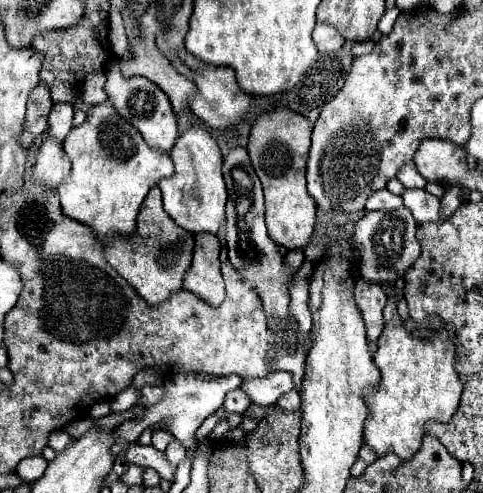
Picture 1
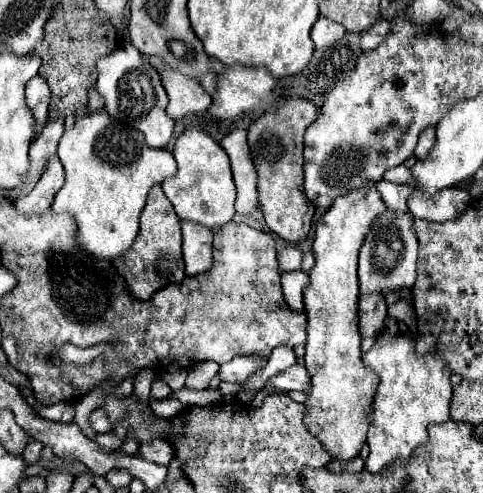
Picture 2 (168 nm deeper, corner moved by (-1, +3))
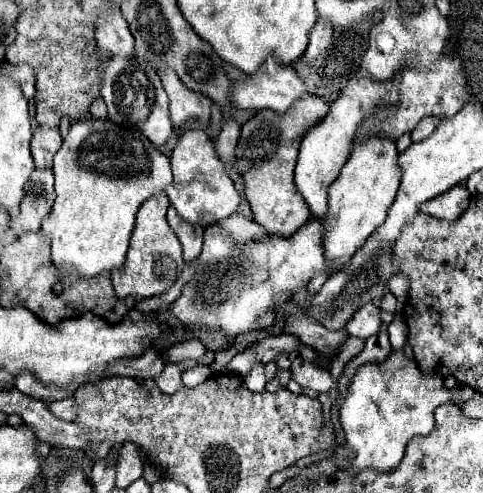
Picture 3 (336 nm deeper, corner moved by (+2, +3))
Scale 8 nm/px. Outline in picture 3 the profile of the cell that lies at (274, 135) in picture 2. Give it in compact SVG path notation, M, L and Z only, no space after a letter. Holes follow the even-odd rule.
M318 95L302 97L294 101L286 113L276 113L272 109L258 111L250 117L240 131L236 145L236 167L240 169L244 181L244 195L252 207L254 219L268 233L296 233L308 219L310 209L294 185L294 167L300 151L300 141L304 133L326 117L330 103Z

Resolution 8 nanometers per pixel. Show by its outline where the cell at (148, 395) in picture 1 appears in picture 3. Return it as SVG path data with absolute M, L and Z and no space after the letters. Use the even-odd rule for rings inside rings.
M166 363L162 375L156 379L160 391L172 395L182 387L182 367L178 363Z

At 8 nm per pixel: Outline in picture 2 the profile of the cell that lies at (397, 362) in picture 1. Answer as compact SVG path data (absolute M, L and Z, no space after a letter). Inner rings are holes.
M377 335L375 345L363 355L363 363L371 367L381 383L377 387L375 399L373 399L373 419L371 427L367 433L367 443L369 443L369 457L365 461L365 469L371 473L379 473L387 463L395 459L409 459L413 457L413 451L427 441L427 425L429 423L445 423L449 421L449 405L451 405L451 395L453 395L453 385L451 385L451 369L439 355L427 355L419 357L413 349L413 341L405 335Z

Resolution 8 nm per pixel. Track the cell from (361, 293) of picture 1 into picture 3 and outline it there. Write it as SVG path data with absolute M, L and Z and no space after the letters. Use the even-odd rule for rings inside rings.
M374 303L360 307L346 325L346 331L360 339L368 339L370 335L378 333L378 329L380 329L380 307Z

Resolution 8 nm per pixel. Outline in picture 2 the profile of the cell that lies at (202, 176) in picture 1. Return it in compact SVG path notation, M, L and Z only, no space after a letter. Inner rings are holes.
M187 129L175 141L173 157L177 161L177 175L163 181L165 197L171 201L175 213L183 221L201 223L205 227L223 227L235 215L235 185L229 169L229 157L219 143L203 129Z

